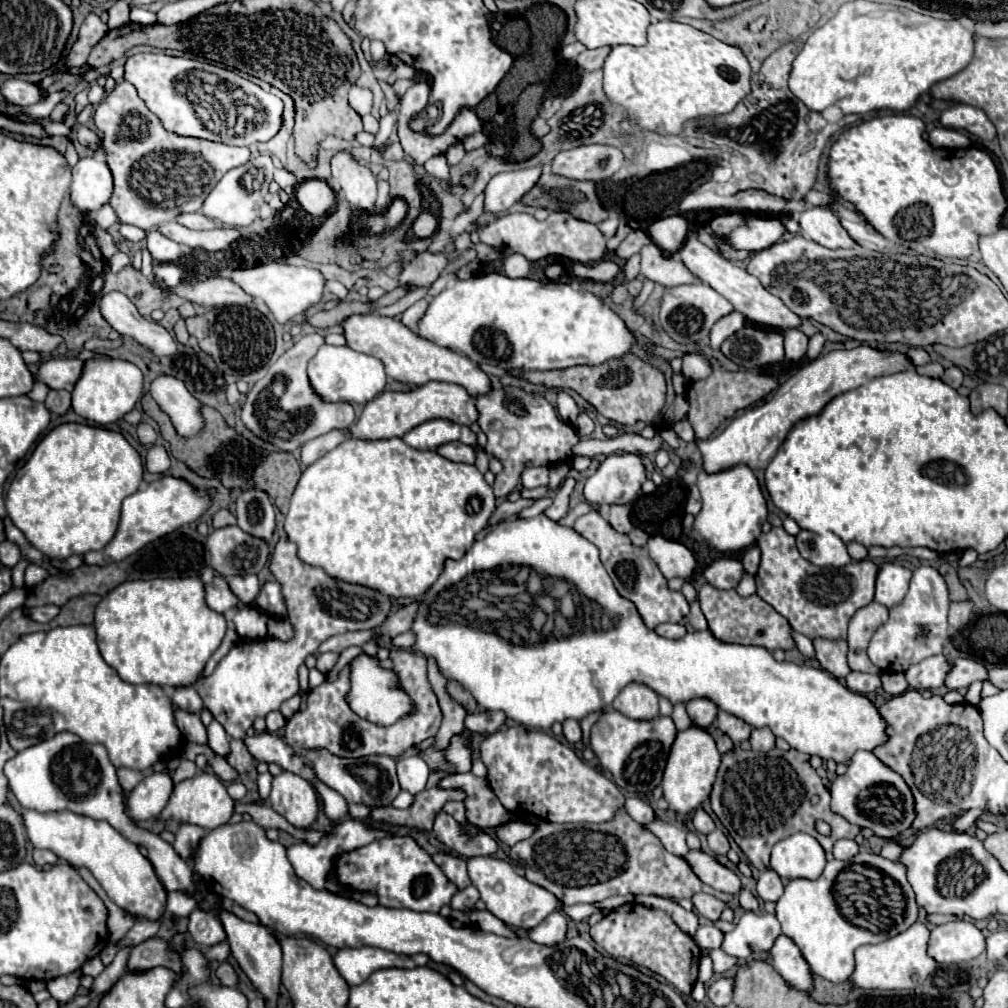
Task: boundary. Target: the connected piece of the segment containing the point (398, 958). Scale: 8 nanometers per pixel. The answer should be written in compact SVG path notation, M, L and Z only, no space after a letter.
M357 947L357 949L339 949L333 957L333 963L341 977L353 987L361 985L373 971L387 967L403 967L413 969L419 965L427 965L427 955L397 955L377 947Z

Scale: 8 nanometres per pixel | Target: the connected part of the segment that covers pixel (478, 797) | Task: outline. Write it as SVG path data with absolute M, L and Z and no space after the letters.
M455 773L447 775L439 781L441 787L459 787L467 793L465 807L467 807L467 819L469 823L487 829L487 825L501 825L509 821L511 813L507 813L499 799L493 795L485 779L475 777L473 773Z

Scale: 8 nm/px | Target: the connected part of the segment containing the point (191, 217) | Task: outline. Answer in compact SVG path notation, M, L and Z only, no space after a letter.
M185 213L185 215L179 215L177 221L189 229L217 229L217 227L221 227L217 221L211 221L203 213Z

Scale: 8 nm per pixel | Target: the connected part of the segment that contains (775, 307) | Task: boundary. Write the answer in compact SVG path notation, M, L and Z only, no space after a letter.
M689 235L685 245L677 251L677 257L685 263L685 267L689 267L689 271L693 271L693 275L697 275L703 283L711 285L717 293L721 293L737 311L741 311L749 321L757 323L757 325L767 325L779 331L787 331L787 329L797 329L801 325L801 317L795 315L791 309L787 309L783 305L783 301L775 295L771 295L757 277L749 275L745 269L741 269L739 265L725 261L719 253L711 251L707 245L703 245L697 235Z

